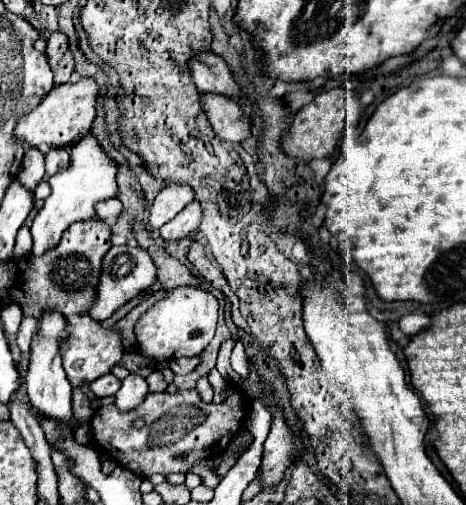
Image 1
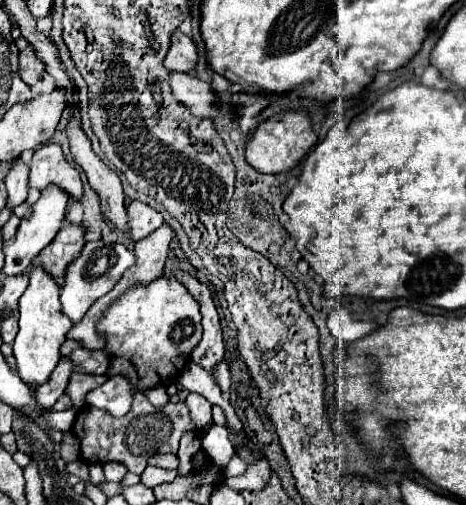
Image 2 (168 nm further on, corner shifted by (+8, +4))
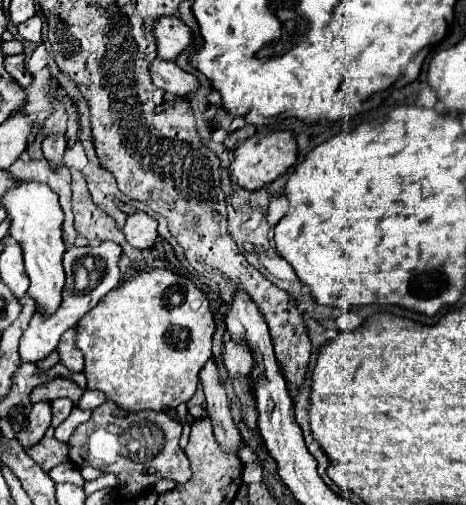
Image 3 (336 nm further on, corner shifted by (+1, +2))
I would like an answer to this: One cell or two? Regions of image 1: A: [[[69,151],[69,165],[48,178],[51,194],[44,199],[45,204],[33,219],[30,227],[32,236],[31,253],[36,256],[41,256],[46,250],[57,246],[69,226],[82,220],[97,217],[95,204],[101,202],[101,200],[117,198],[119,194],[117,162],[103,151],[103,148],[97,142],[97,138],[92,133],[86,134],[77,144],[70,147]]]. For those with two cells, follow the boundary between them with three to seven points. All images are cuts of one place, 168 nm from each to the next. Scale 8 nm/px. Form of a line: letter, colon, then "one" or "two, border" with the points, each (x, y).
A: one

